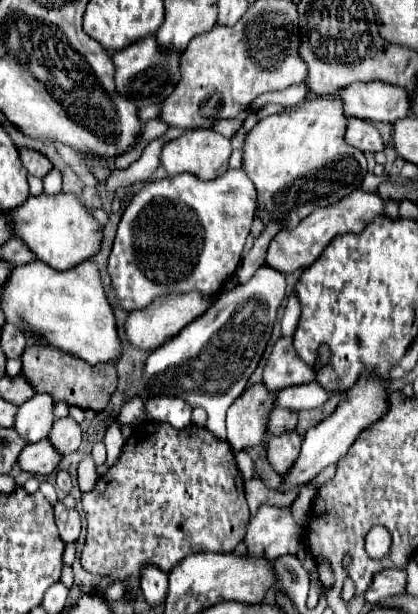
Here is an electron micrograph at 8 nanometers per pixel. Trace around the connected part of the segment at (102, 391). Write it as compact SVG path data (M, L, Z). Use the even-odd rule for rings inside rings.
M29 343L25 347L21 361L23 361L23 375L33 385L33 389L37 393L53 395L55 403L67 401L69 405L77 405L81 409L91 409L95 413L101 413L117 389L117 369L113 363L89 365L83 359L77 359L75 355L37 343Z

